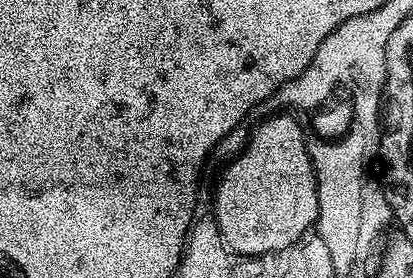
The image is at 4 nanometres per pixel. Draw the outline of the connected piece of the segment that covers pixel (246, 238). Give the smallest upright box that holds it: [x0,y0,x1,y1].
[213,115,319,255]

